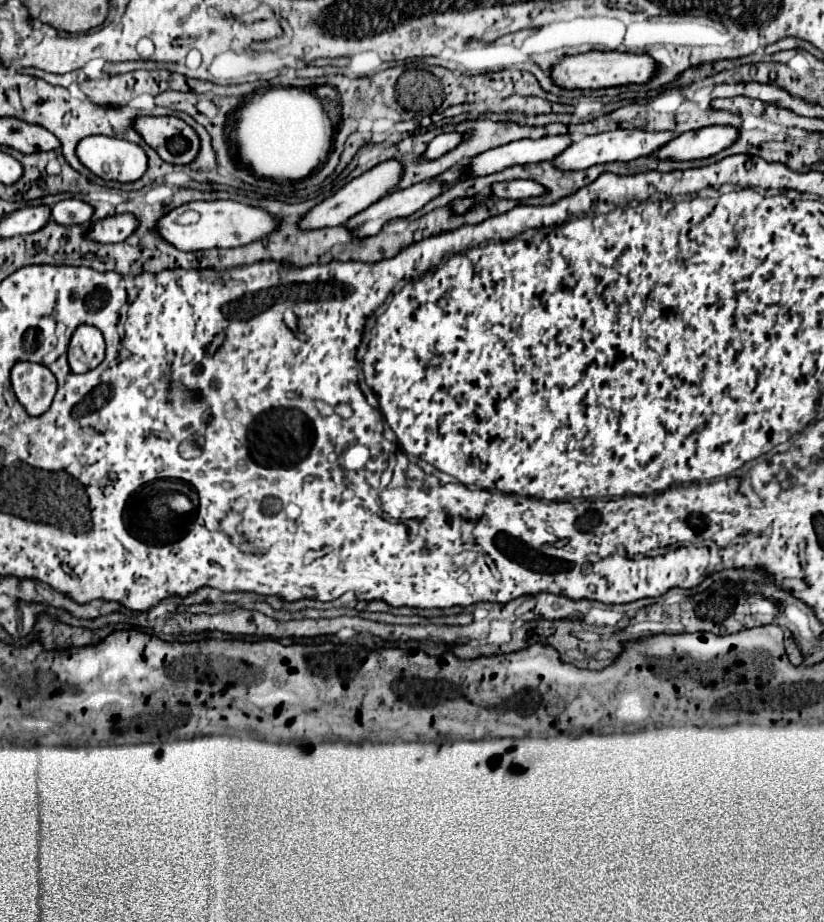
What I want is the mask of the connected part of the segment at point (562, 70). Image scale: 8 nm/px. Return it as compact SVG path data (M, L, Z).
M589 51L581 55L565 57L561 65L551 69L551 77L565 89L601 89L627 83L647 83L655 73L655 61L649 55L633 55L619 51Z

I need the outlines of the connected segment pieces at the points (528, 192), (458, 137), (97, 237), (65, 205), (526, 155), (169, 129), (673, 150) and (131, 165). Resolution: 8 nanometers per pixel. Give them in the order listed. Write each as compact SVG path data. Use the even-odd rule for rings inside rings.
M501 181L489 187L489 195L497 199L527 199L543 193L543 187L535 181Z
M443 133L443 135L437 135L437 137L427 145L427 149L425 149L425 153L423 153L423 159L429 159L429 161L439 159L439 157L443 157L447 151L455 149L455 147L461 145L461 143L463 143L463 133Z
M123 213L123 215L113 215L113 217L105 217L97 221L95 227L87 235L99 243L121 243L137 227L139 227L137 217L131 213Z
M65 199L65 201L59 201L55 207L53 207L53 221L59 223L59 225L83 225L87 221L91 221L93 217L93 207L87 203L87 201L81 201L81 199Z
M569 135L519 139L519 141L489 149L487 153L481 153L479 157L473 157L469 161L471 175L489 175L495 171L503 171L505 167L511 167L511 165L551 161L557 155L561 155L569 145L573 145L573 139Z
M137 117L133 129L171 165L187 165L199 153L197 133L179 117Z
M709 125L697 131L681 133L667 149L659 149L655 153L659 159L677 159L691 161L711 157L727 147L731 147L739 139L739 131L731 125Z
M85 137L79 141L75 153L91 173L107 181L137 181L147 169L145 151L139 145L117 137Z

